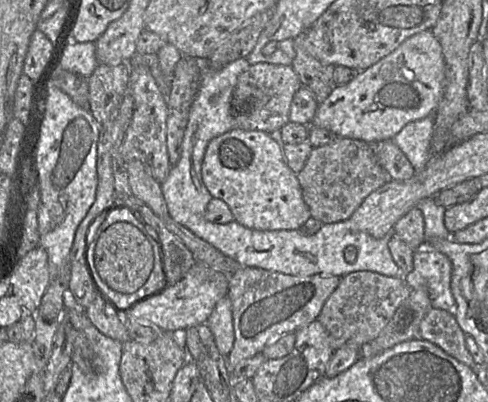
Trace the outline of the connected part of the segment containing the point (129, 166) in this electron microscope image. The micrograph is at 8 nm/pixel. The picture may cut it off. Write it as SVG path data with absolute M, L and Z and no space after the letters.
M131 160L125 163L125 169L132 195L149 206L161 219L170 217L161 184L145 170L144 164L140 160Z

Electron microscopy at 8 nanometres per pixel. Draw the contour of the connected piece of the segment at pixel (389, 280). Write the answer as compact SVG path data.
M358 271L342 277L317 318L328 334L332 350L335 352L348 345L363 346L373 341L411 291L412 287L403 276L387 277L376 272Z

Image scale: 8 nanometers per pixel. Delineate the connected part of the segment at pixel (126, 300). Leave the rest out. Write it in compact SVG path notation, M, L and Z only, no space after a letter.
M128 208L114 209L102 219L89 246L92 246L95 239L98 240L94 251L97 272L91 274L106 302L125 308L161 288L166 280L162 248L157 232L143 218L139 219Z

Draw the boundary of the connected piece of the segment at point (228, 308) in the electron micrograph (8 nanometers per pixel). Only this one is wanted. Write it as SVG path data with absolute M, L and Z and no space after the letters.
M228 296L217 302L205 324L211 330L220 354L224 357L228 356L235 339L232 305Z

